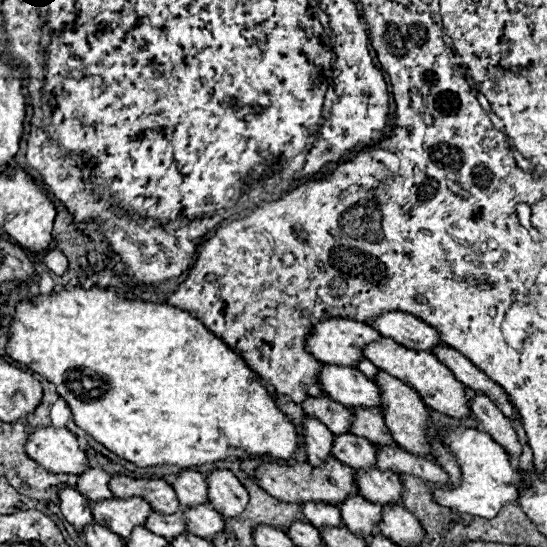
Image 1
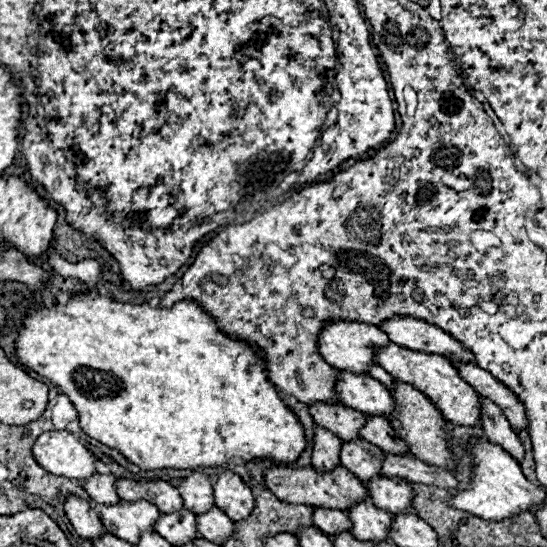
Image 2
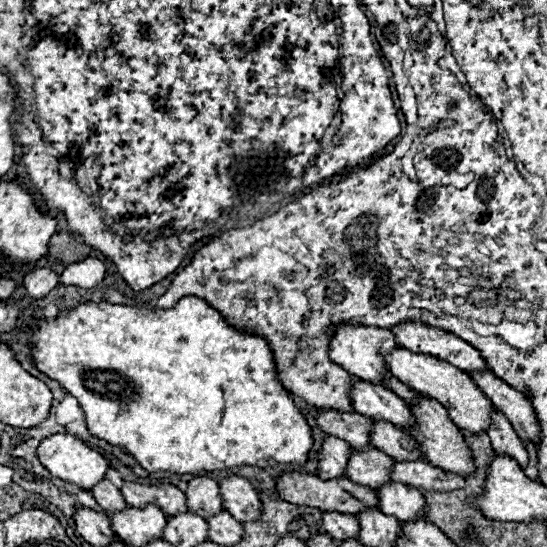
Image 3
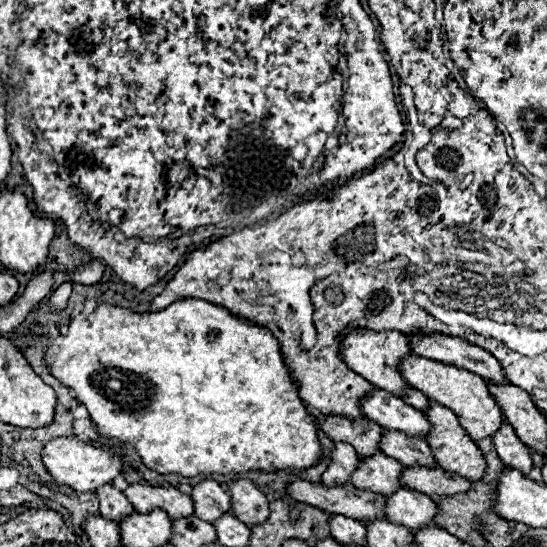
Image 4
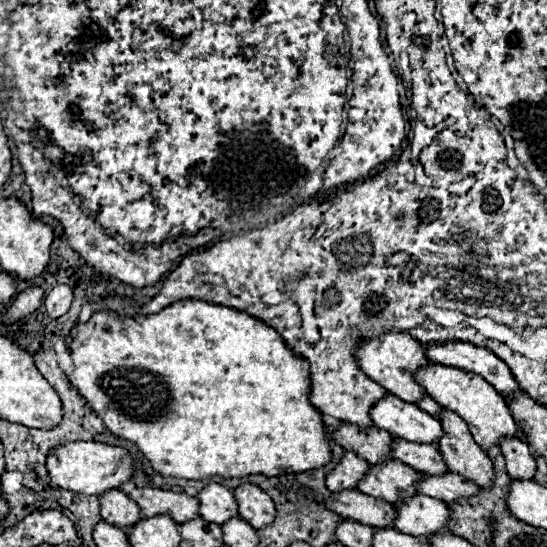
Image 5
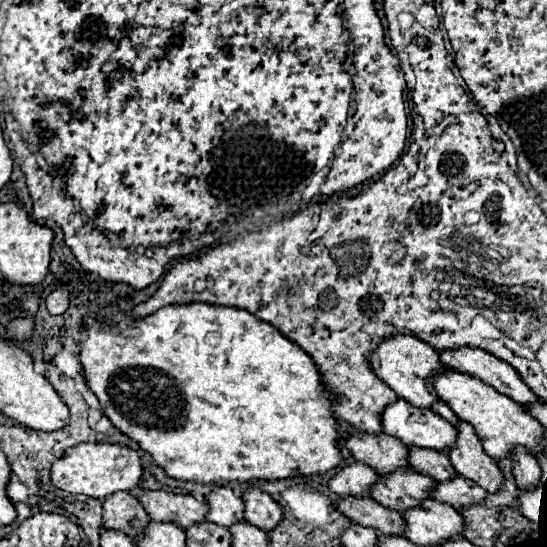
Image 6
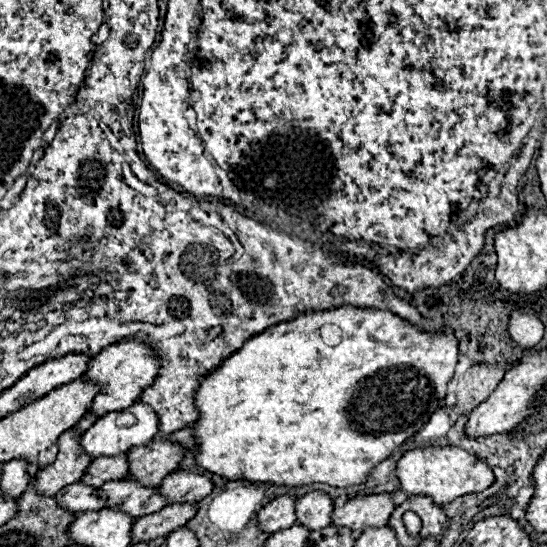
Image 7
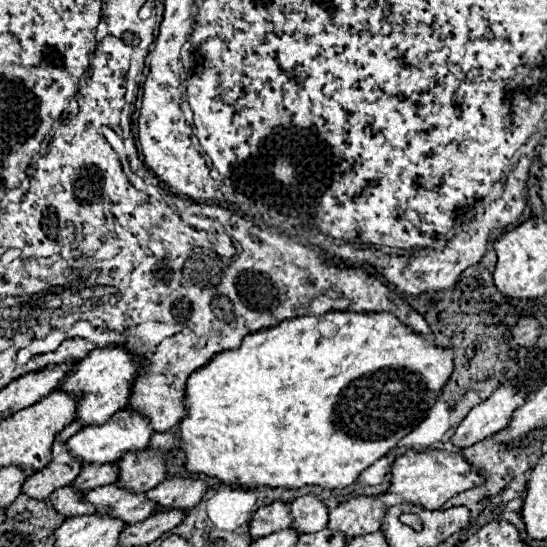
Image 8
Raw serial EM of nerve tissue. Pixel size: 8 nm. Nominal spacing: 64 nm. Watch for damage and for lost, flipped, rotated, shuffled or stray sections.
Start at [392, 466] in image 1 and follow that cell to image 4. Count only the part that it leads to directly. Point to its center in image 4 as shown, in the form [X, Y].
[435, 482]

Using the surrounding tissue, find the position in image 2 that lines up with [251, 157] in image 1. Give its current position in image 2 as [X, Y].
[251, 157]

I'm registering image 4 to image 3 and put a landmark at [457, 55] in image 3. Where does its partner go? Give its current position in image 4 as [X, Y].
[457, 55]

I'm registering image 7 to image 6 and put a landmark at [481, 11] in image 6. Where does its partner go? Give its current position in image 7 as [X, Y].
[65, 11]

